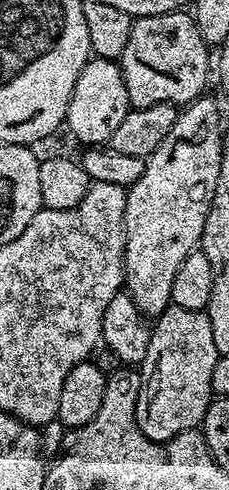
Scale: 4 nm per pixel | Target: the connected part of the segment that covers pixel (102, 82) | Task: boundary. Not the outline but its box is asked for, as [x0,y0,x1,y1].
[65,58,131,145]

